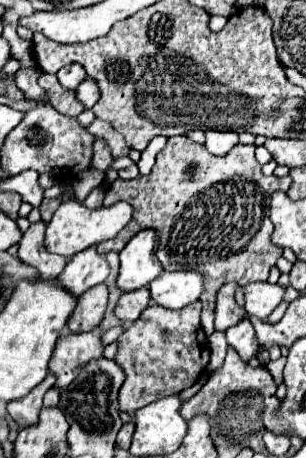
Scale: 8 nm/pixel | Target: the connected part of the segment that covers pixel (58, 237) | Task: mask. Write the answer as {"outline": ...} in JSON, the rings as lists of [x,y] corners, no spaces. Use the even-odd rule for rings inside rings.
{"outline":[[[70,198],[60,204],[60,208],[54,212],[52,220],[46,228],[46,248],[60,256],[74,256],[90,246],[96,246],[102,240],[114,238],[132,218],[132,206],[128,202],[116,202],[114,206],[102,206],[102,208],[86,208],[76,198]]]}

